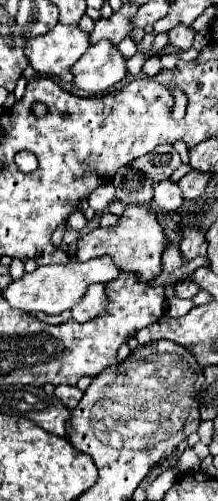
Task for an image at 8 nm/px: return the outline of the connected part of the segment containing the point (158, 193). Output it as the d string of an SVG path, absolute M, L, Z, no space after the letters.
M162 181L162 183L156 183L154 185L154 203L160 207L160 209L166 209L166 211L176 211L182 207L184 199L182 199L182 191L178 187L176 181Z

